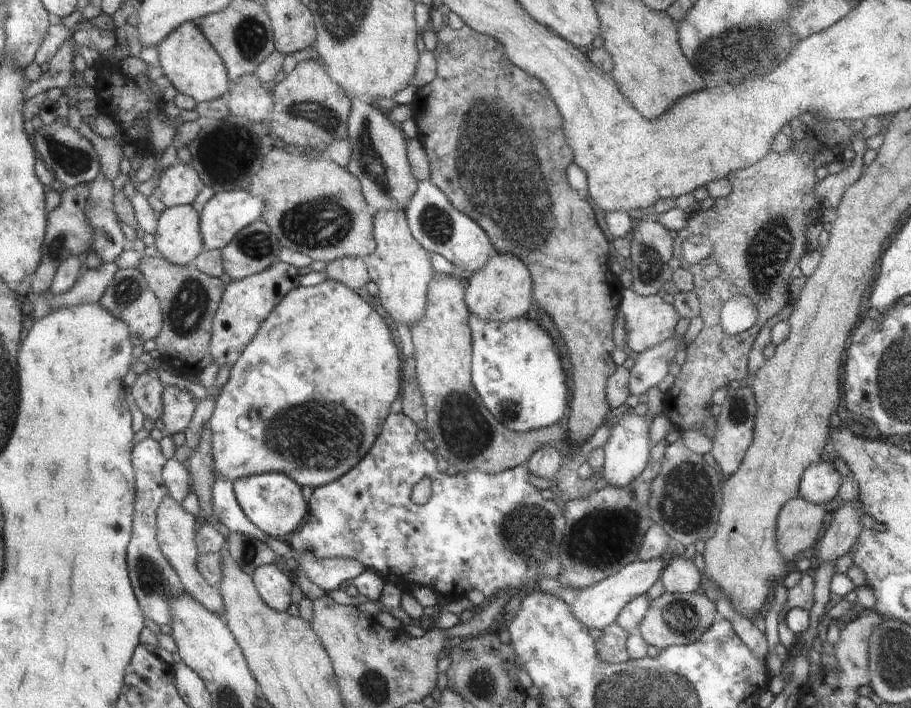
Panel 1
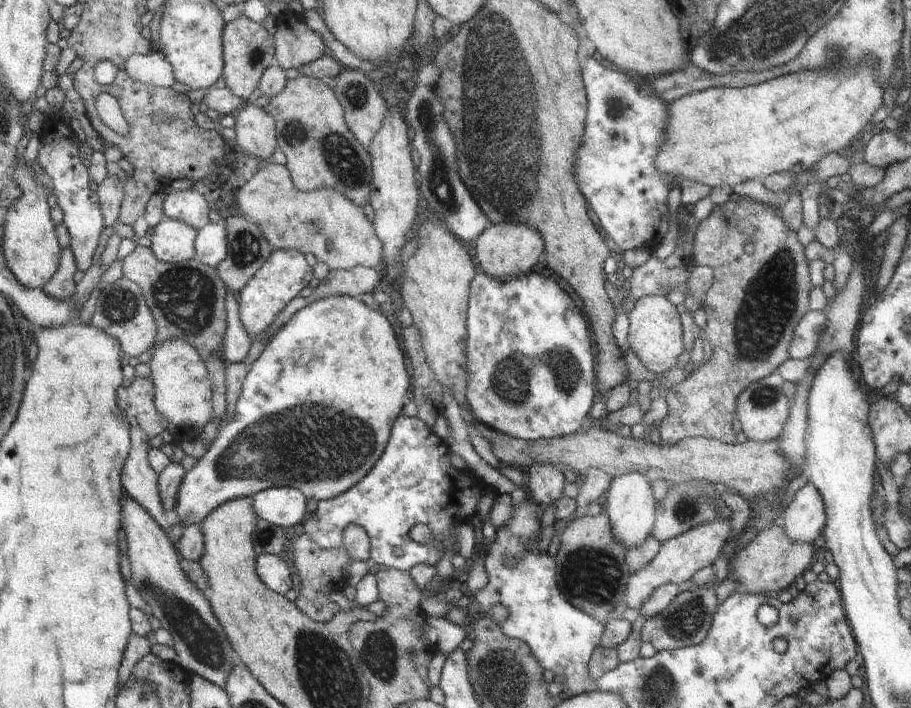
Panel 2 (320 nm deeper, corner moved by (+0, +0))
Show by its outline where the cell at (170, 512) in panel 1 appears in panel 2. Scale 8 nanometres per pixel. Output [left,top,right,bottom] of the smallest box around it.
[121,425,168,533]

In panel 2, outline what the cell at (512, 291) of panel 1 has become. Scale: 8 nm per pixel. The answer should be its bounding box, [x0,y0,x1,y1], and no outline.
[472,223,544,279]

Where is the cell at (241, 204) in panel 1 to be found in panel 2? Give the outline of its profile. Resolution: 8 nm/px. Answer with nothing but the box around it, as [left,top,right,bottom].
[196,221,228,267]

